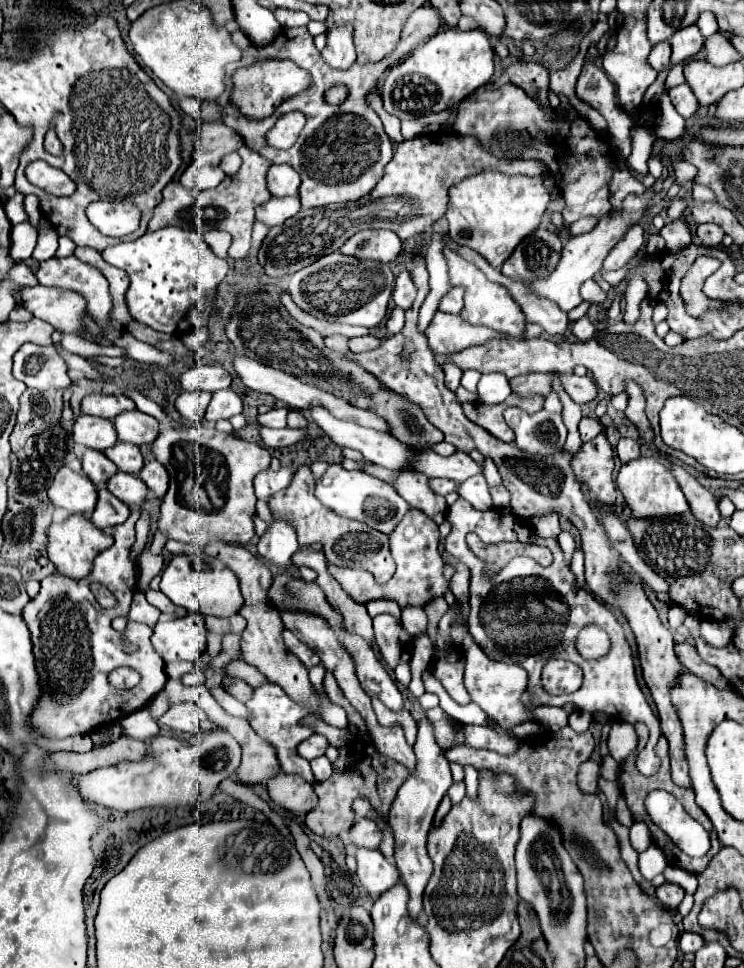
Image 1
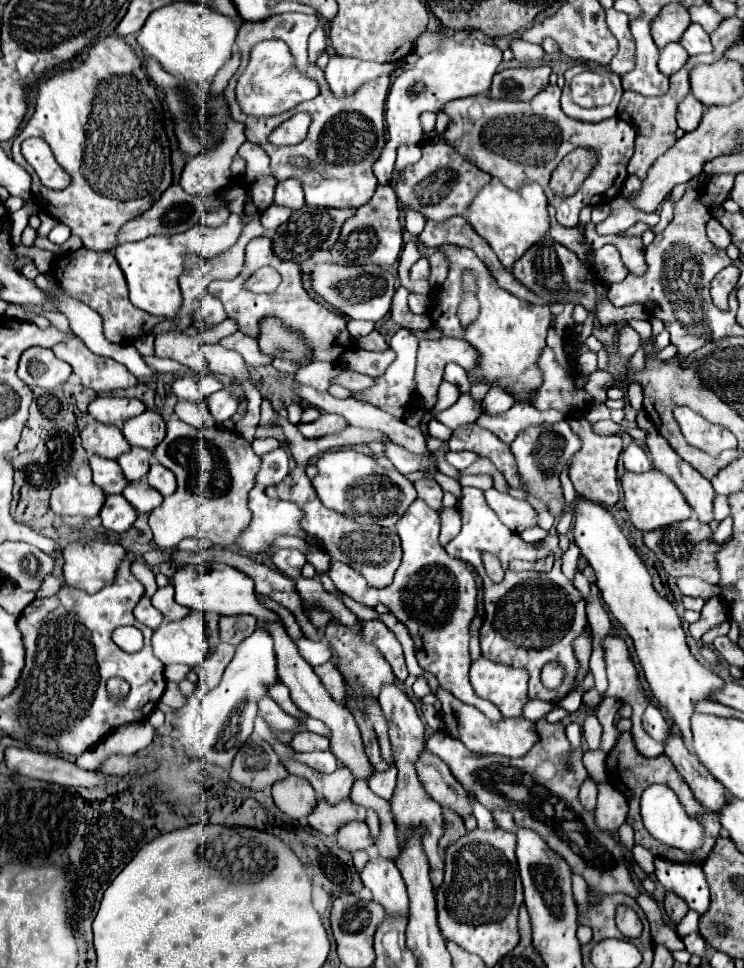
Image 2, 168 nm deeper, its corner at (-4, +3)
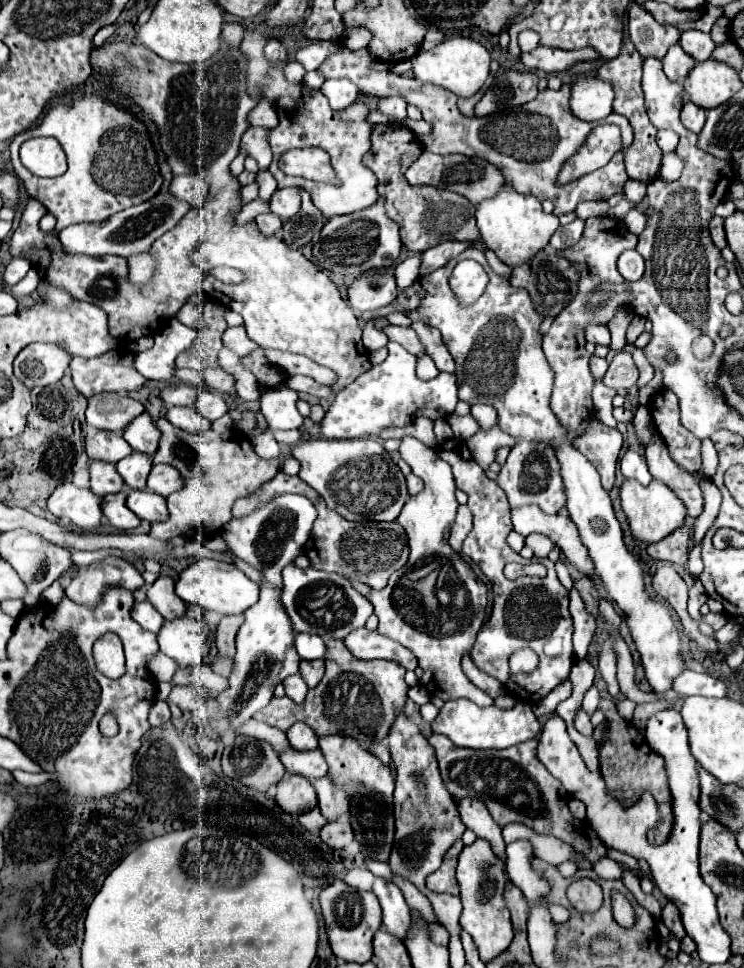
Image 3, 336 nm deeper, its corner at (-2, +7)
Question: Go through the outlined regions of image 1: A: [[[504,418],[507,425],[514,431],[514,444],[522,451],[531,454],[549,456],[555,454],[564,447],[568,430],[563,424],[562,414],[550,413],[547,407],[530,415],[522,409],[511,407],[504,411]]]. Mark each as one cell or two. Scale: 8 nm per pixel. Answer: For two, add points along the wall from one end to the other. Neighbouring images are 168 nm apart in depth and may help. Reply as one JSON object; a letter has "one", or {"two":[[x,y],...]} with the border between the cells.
{"A":"one"}

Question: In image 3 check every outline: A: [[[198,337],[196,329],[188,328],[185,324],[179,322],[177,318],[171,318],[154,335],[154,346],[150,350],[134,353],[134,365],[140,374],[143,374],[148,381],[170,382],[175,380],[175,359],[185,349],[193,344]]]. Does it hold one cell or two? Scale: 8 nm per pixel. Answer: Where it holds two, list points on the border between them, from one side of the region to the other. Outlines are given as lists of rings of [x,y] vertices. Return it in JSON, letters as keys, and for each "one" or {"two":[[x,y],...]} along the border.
{"A":"one"}

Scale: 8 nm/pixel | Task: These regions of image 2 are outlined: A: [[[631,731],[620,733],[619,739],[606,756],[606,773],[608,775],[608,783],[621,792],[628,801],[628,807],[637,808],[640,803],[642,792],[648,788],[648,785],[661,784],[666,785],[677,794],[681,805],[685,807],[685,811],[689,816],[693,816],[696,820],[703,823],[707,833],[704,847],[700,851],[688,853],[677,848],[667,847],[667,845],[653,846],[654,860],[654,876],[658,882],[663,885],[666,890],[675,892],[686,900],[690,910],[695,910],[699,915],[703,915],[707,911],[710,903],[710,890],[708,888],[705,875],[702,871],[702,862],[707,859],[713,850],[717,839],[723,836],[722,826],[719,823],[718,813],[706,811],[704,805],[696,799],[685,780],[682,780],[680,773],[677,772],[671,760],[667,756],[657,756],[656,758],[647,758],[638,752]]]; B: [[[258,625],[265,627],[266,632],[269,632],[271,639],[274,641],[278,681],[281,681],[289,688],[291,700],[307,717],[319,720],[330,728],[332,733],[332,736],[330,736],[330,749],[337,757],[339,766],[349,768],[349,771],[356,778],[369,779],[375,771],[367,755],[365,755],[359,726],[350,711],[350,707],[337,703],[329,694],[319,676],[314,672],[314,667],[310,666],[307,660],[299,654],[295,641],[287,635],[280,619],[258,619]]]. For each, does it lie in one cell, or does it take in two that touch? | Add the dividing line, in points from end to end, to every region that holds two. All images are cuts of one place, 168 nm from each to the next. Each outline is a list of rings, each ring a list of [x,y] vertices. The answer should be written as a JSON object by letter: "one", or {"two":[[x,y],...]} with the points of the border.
{"A":{"two":[[655,857],[662,856],[670,861],[677,862],[701,863]]},"B":"one"}

